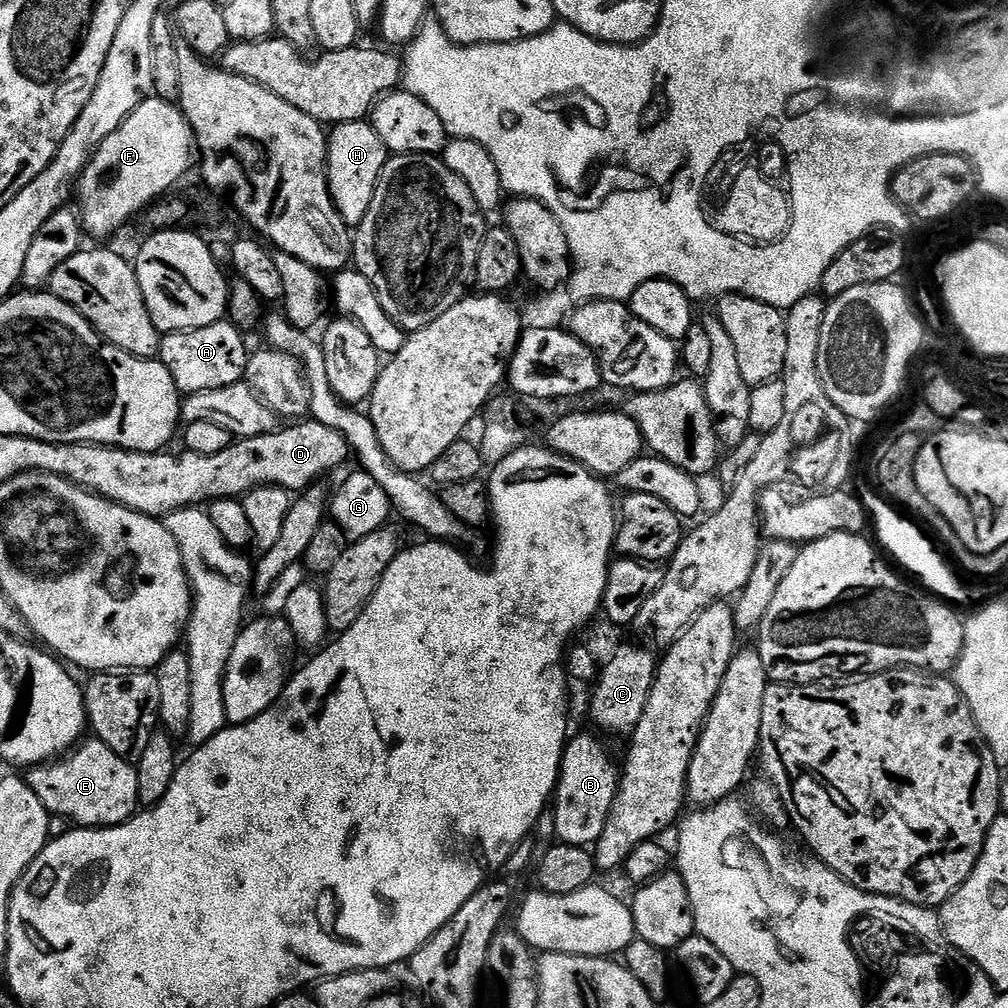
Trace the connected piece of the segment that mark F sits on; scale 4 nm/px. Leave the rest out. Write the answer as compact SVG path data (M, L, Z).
M145 98L122 126L92 155L78 181L78 215L85 233L112 236L131 216L168 192L194 168L196 135L183 112L171 100Z

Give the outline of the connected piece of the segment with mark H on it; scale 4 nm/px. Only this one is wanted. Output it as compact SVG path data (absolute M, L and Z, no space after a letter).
M355 120L349 124L338 124L331 129L328 136L328 189L332 195L334 206L341 218L355 226L366 218L366 210L370 210L370 202L374 198L374 190L378 186L378 178L384 169L384 163L390 153L384 147L382 138L373 130L371 123Z

